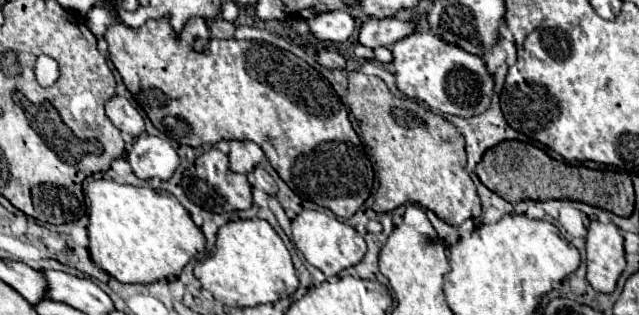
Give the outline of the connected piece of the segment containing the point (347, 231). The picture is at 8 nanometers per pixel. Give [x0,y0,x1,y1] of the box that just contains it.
[292,209,366,277]

